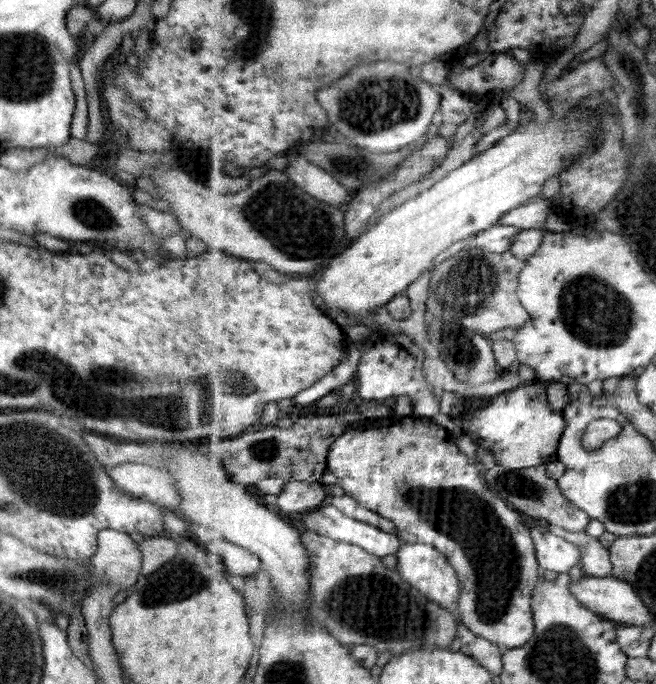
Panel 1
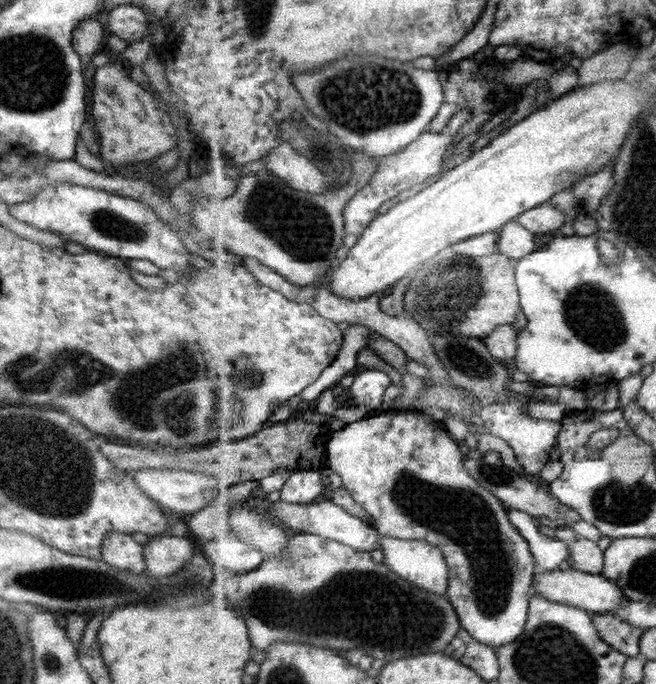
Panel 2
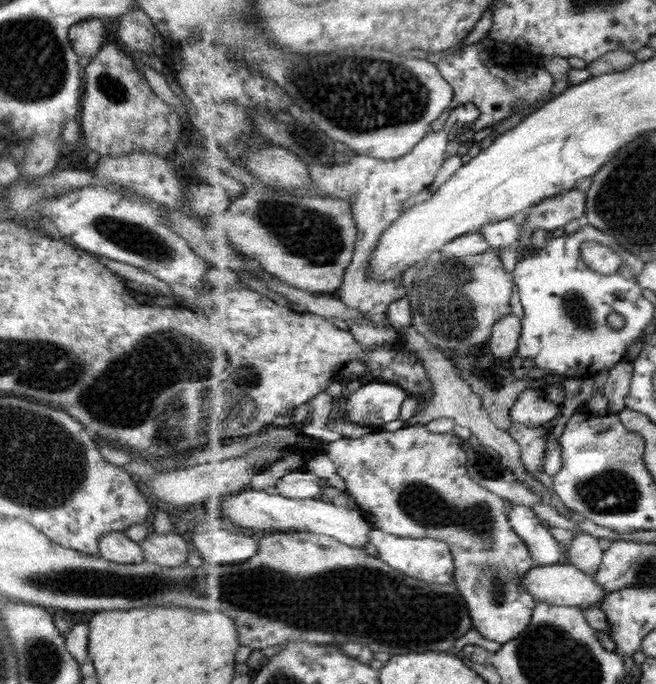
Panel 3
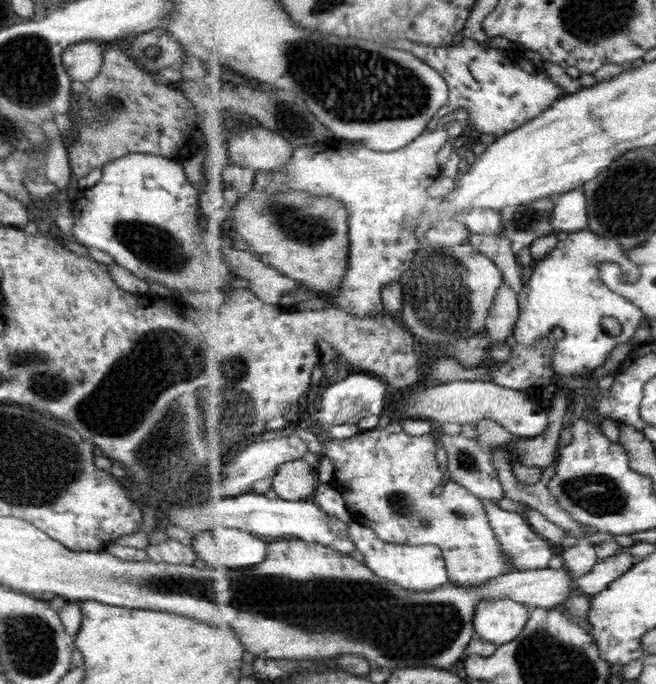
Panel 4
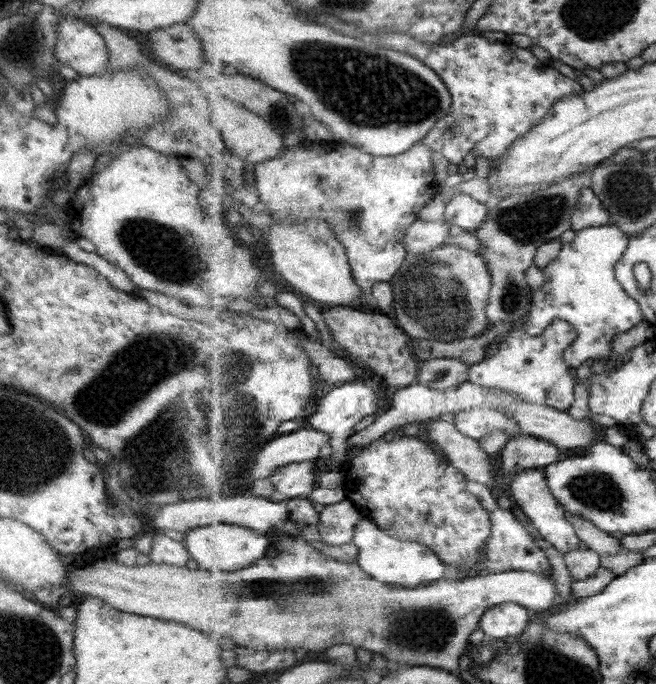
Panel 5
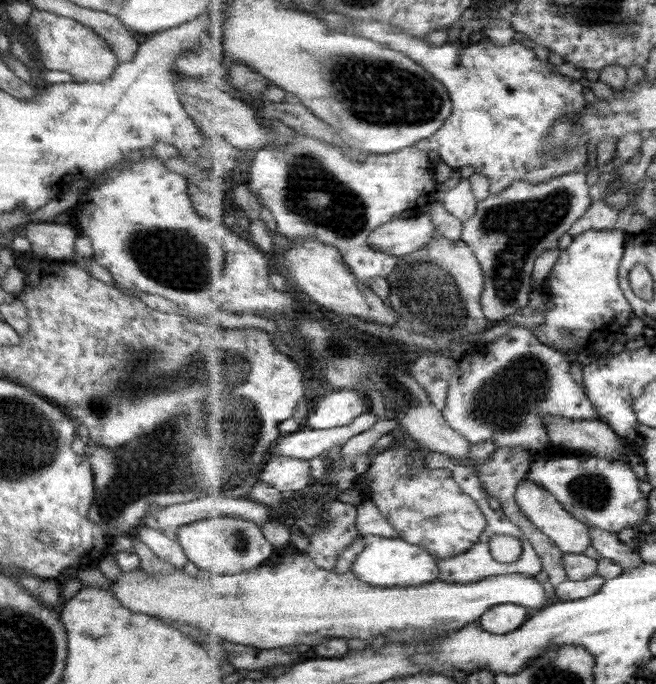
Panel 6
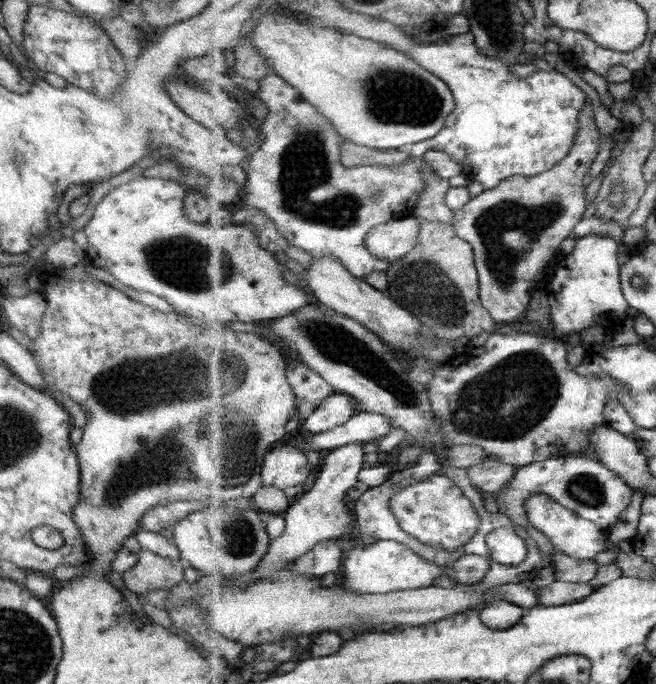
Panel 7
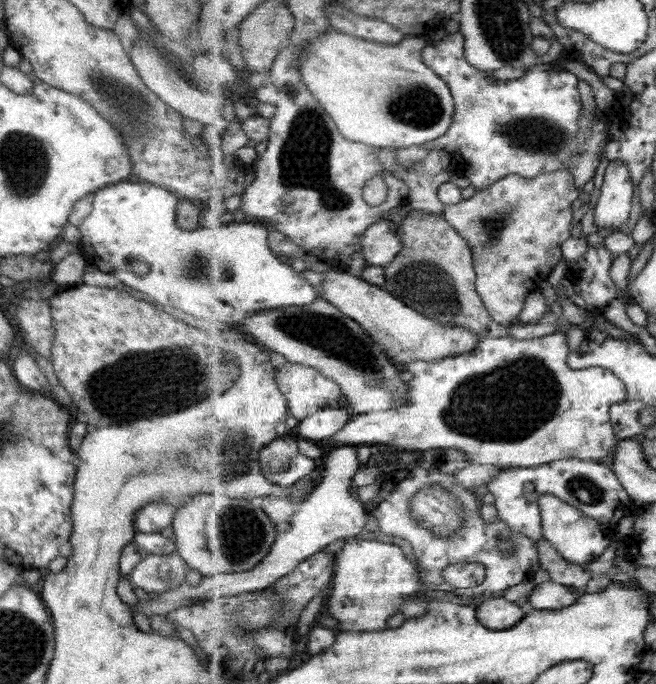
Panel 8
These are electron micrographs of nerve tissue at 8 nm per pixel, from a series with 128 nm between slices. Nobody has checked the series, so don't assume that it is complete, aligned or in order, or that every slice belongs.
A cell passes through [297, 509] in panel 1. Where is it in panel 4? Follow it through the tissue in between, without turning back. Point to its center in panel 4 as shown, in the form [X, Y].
[298, 481]

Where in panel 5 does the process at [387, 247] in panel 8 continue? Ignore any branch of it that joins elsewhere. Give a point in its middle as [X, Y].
[424, 236]

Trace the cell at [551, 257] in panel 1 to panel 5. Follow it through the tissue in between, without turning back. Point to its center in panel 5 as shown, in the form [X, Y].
[581, 287]

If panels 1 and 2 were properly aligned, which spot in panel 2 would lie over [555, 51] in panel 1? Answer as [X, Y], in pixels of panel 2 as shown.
[555, 48]

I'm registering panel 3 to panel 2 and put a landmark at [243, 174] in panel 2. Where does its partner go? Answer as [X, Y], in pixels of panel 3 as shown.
[244, 183]

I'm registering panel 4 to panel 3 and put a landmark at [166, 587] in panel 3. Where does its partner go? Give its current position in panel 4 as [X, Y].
[172, 587]

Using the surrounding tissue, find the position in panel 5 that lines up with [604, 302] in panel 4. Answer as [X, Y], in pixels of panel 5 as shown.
[614, 296]

